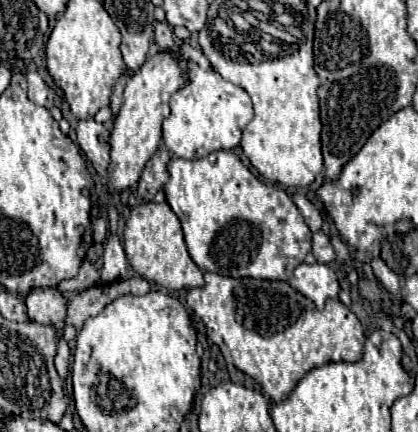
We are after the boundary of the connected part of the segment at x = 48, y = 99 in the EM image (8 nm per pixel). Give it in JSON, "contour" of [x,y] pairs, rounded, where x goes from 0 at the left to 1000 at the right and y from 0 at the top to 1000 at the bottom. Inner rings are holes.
{"contour":[[[69,162],[62,169],[62,185],[69,190],[69,227],[74,236],[93,241],[112,252],[129,245],[132,211],[120,204],[93,176],[89,162]]]}

